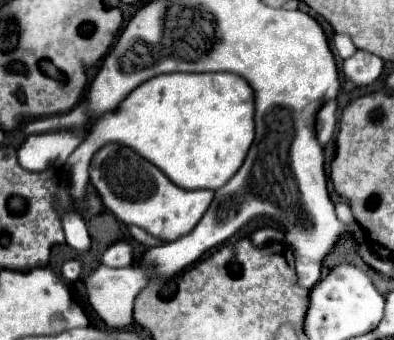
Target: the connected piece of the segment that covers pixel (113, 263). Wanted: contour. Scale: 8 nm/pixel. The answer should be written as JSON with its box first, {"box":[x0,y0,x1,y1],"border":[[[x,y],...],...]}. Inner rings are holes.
{"box":[101,241,133,267],"border":[[[127,241],[113,243],[101,255],[101,265],[107,265],[107,267],[125,267],[129,261],[133,261],[133,247]]]}

